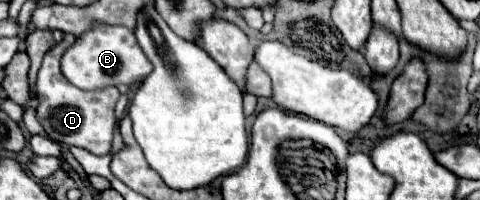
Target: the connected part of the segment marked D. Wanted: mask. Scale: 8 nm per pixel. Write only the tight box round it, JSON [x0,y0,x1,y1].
[32,34,120,156]

